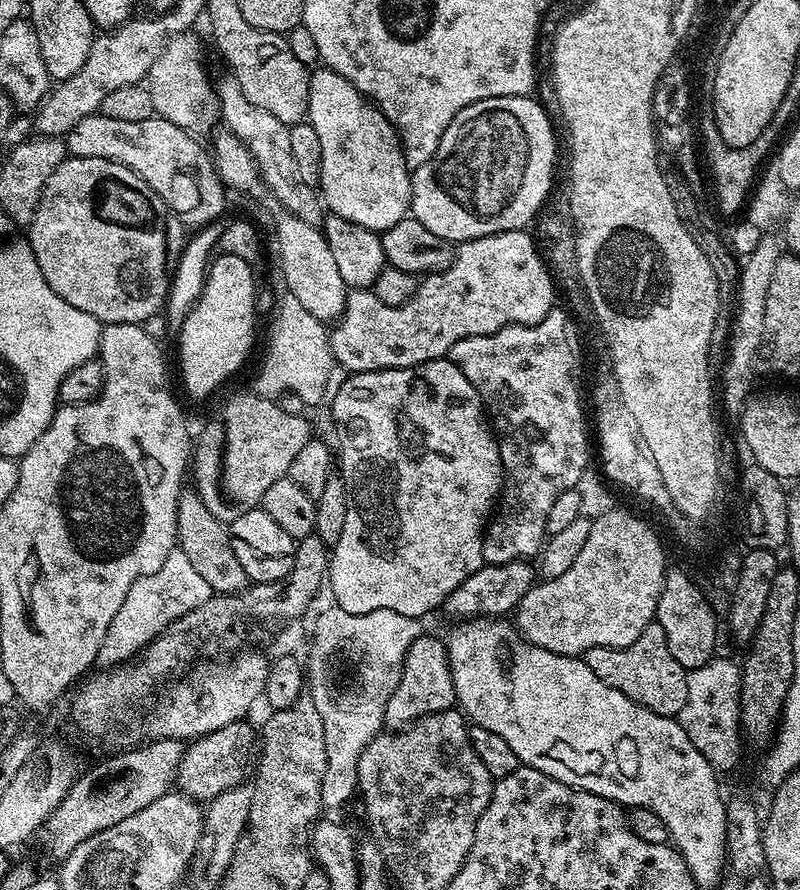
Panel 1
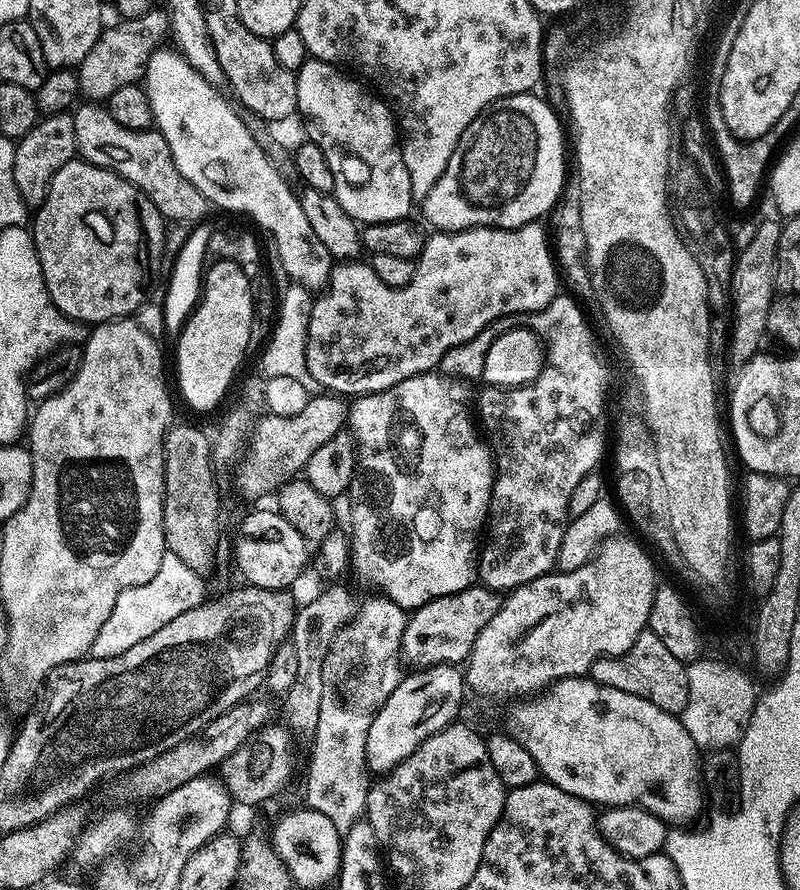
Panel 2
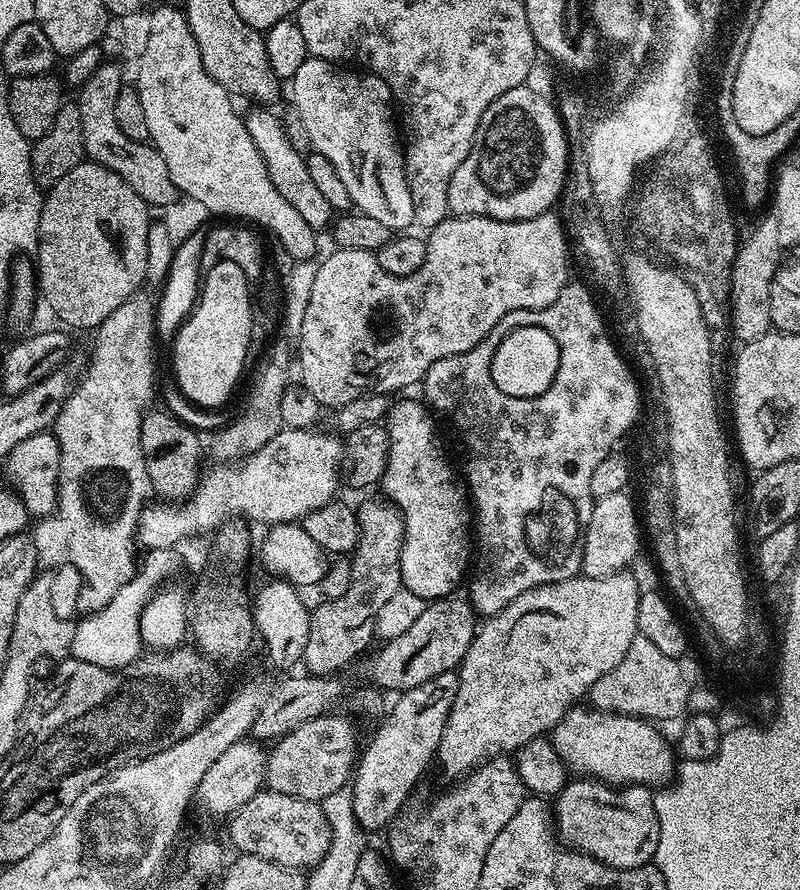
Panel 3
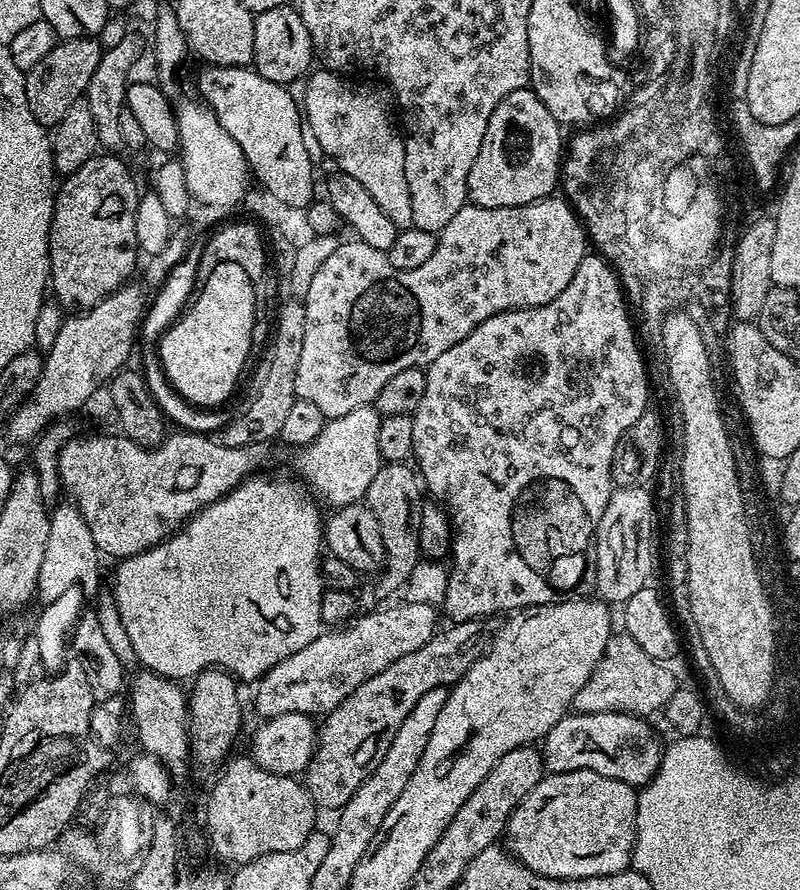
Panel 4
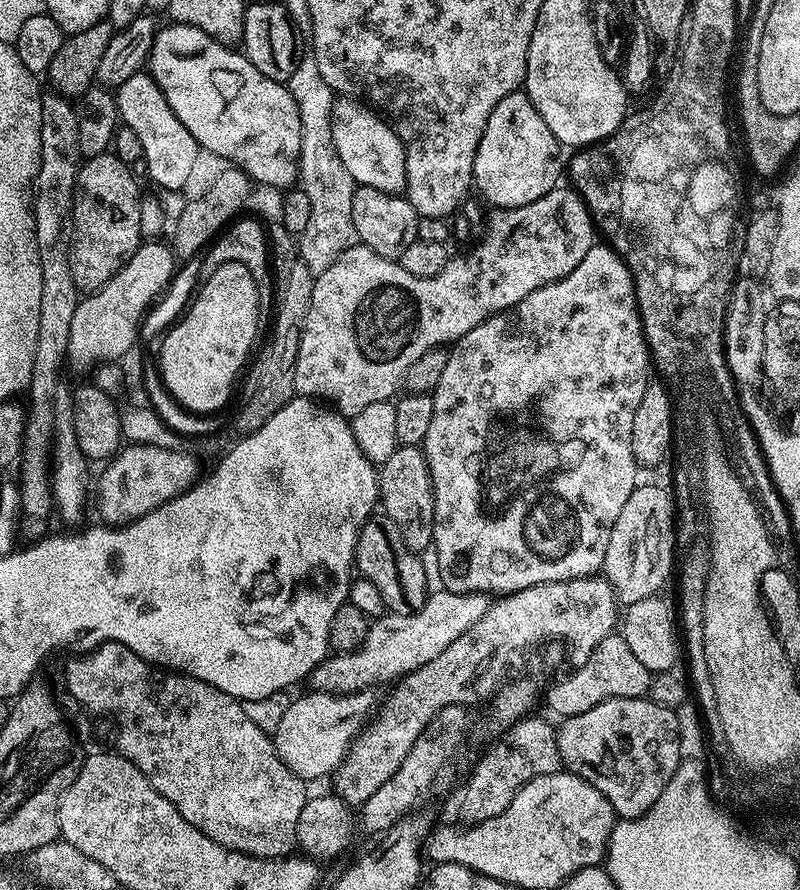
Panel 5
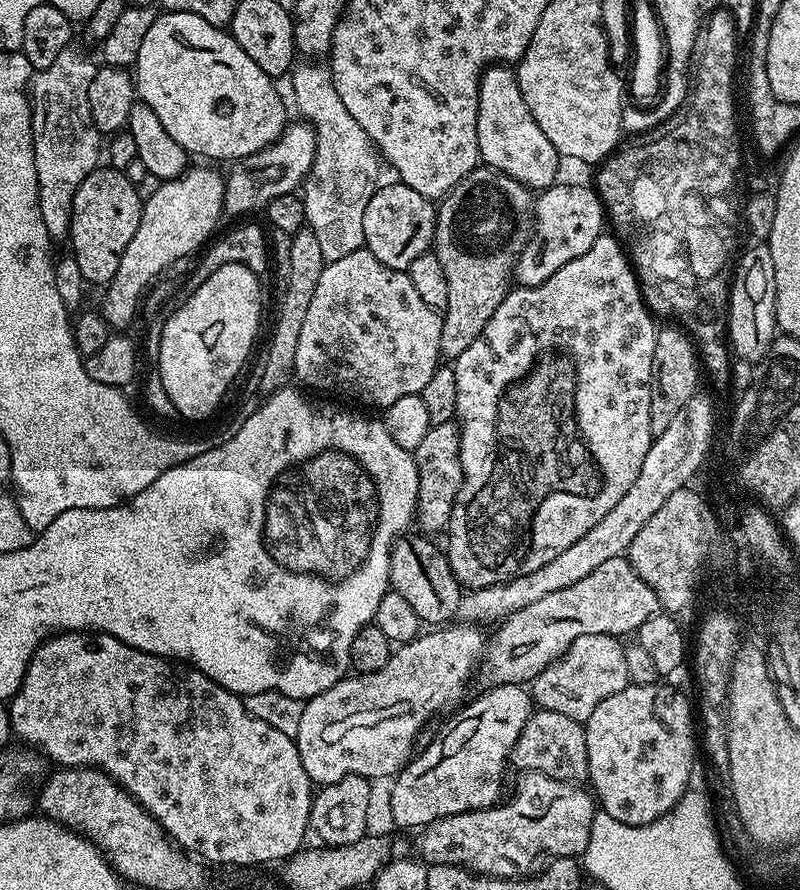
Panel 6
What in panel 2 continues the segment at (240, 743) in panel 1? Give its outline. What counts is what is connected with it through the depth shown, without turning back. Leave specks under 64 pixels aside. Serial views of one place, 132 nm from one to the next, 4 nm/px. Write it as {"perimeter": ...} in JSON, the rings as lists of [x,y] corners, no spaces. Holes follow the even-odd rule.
{"perimeter":[[[265,724],[245,744],[238,746],[238,750],[234,750],[218,768],[224,787],[237,805],[266,803],[271,796],[278,795],[287,786],[292,776],[293,741],[287,727],[277,724]]]}

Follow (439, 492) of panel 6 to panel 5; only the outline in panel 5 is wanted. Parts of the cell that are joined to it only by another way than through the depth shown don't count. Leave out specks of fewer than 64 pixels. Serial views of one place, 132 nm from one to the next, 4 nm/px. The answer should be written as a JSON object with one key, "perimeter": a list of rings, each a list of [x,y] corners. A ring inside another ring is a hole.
{"perimeter":[[[406,444],[397,446],[394,454],[379,465],[380,498],[383,515],[388,516],[400,528],[402,538],[411,552],[420,553],[432,544],[432,523],[434,522],[434,494],[428,463],[423,447]]]}

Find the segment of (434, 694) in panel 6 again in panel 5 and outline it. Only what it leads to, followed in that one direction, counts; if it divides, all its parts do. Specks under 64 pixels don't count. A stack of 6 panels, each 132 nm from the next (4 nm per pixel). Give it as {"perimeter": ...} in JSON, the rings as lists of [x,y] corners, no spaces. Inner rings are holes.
{"perimeter":[[[312,690],[309,693],[291,701],[274,733],[276,753],[288,769],[305,782],[331,777],[373,715],[371,691],[337,694]]]}

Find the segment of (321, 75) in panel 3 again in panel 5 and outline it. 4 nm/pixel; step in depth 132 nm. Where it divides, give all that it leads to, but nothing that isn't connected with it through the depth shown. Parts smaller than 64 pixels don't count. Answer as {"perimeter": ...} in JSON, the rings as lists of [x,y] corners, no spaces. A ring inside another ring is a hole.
{"perimeter":[[[340,98],[332,105],[332,137],[336,153],[357,185],[374,186],[383,192],[404,192],[406,154],[395,127],[369,105],[351,98]]]}

